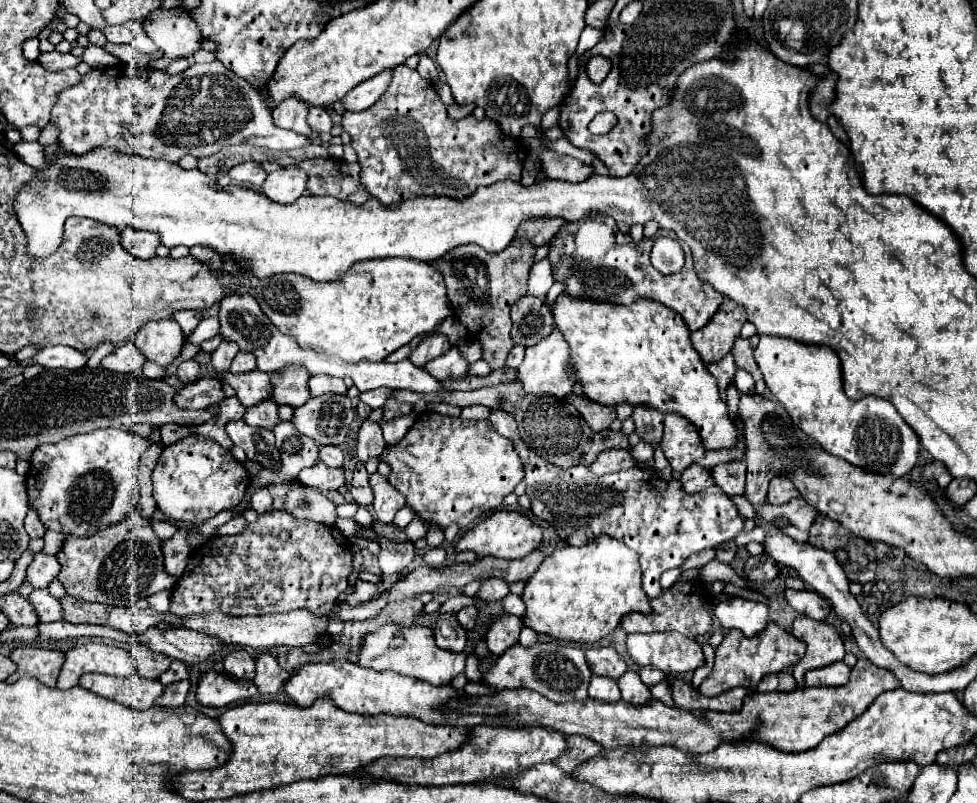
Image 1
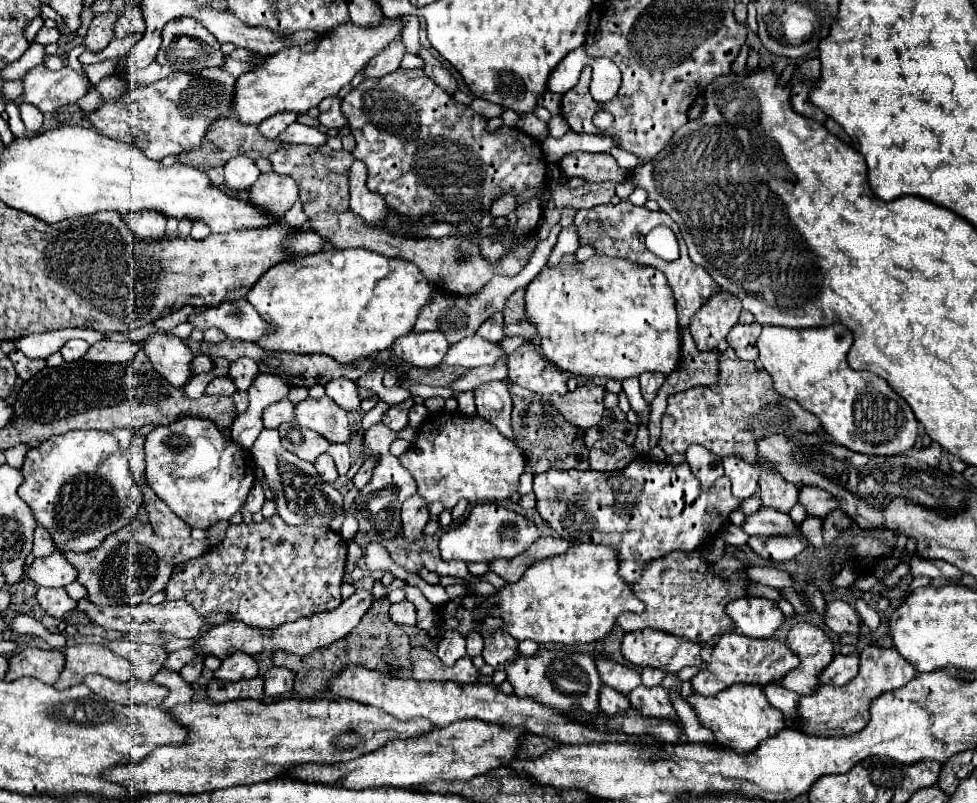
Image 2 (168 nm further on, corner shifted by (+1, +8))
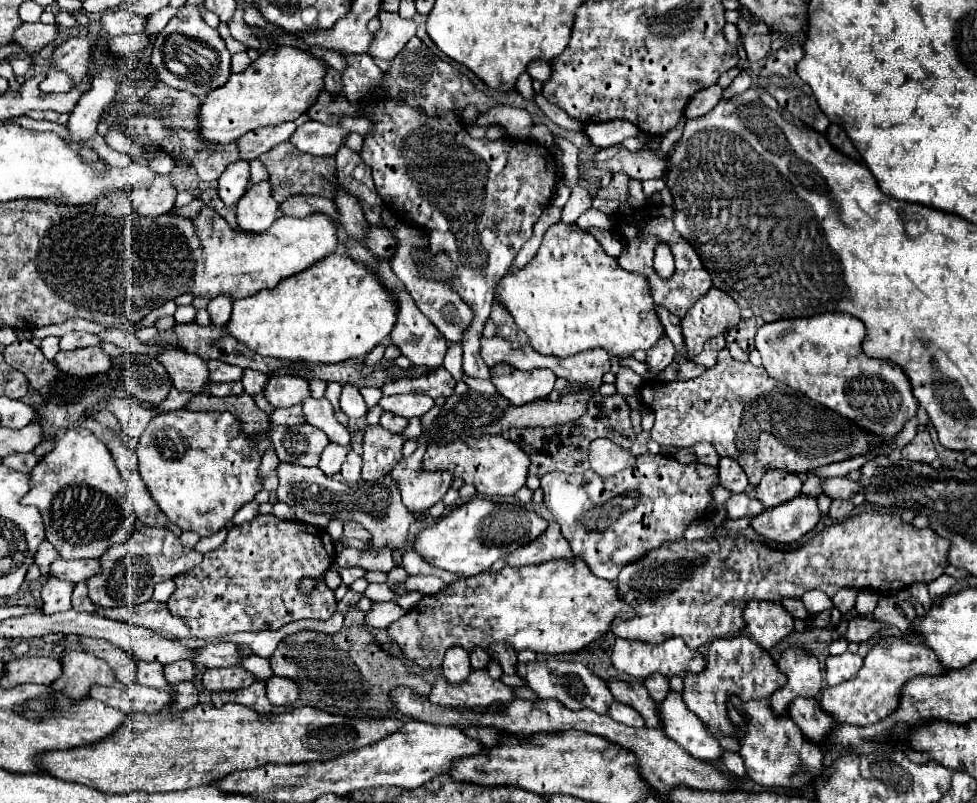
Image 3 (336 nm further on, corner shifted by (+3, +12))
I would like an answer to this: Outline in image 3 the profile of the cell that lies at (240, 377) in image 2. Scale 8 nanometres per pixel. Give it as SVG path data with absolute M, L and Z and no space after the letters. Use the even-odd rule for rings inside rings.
M244 369L242 383L244 383L244 389L248 395L256 395L256 393L262 393L266 389L268 375L262 371L256 371L256 369Z

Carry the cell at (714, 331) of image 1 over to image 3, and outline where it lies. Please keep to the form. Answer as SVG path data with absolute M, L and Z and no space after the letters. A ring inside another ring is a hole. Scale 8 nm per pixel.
M712 287L704 297L698 299L698 303L684 315L680 323L688 355L696 357L708 339L736 327L738 321L738 303L728 293Z

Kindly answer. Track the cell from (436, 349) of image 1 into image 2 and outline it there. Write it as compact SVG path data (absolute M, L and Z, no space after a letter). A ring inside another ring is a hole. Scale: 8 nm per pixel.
M410 331L408 335L396 339L392 345L392 353L396 359L408 361L414 367L438 367L448 351L448 341L444 335L436 331L428 333L414 333Z

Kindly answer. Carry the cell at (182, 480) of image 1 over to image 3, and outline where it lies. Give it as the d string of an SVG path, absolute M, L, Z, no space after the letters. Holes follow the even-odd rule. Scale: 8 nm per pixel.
M188 409L158 413L148 423L138 441L138 463L140 475L146 483L148 493L158 503L162 513L178 525L182 531L194 531L200 537L208 537L220 531L234 513L262 491L262 479L258 477L258 467L264 451L270 447L270 441L262 437L258 443L252 443L252 437L242 435L240 421L232 413L196 413Z

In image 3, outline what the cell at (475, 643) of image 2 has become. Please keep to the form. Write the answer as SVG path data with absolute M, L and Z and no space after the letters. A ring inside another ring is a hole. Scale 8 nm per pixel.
M476 649L470 653L470 659L472 659L472 667L474 669L488 669L488 663L490 663L490 655L482 649Z

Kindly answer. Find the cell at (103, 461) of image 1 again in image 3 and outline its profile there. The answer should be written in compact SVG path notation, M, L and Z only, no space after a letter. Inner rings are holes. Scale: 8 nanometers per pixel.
M76 427L56 439L56 447L30 471L30 491L20 501L34 505L42 513L46 539L64 559L98 559L114 543L124 543L134 527L136 515L130 507L128 485L106 449L106 445Z

